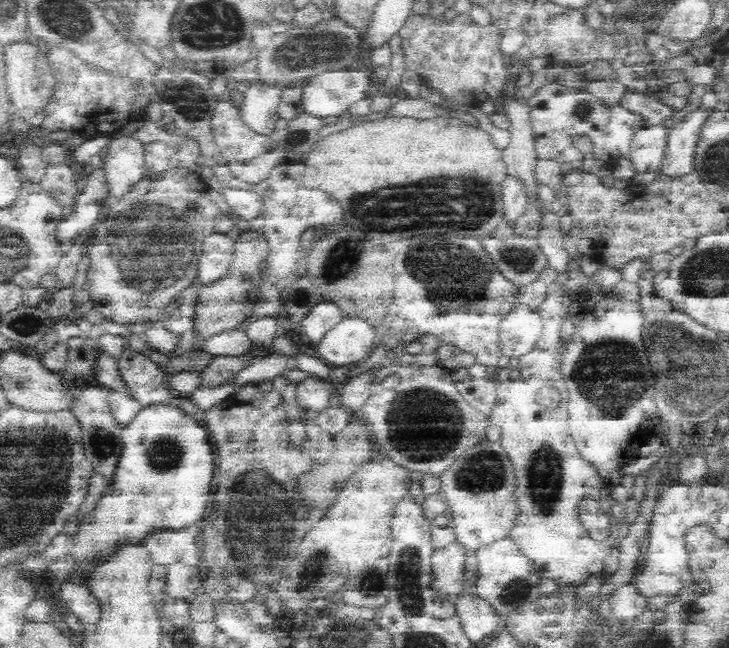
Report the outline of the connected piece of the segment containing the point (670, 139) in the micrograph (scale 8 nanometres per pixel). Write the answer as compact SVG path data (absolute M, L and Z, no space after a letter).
M698 108L684 116L682 122L668 128L667 145L660 173L668 178L680 178L693 172L694 155L701 128L710 112Z

